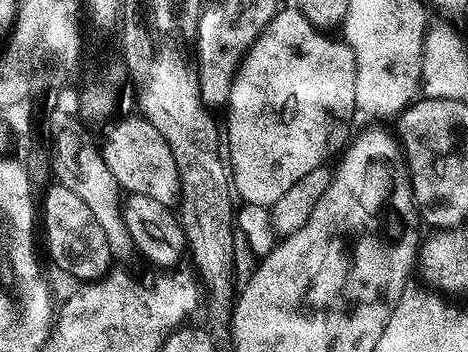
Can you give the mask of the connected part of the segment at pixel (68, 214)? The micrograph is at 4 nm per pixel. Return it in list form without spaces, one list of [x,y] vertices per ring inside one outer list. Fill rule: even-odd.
[[[54,184],[54,189],[45,195],[45,243],[49,247],[49,257],[65,273],[70,273],[81,283],[97,281],[110,272],[115,258],[109,250],[107,235],[99,223],[95,223],[95,215],[91,215],[91,207],[75,195],[75,191],[67,191],[67,187]]]

